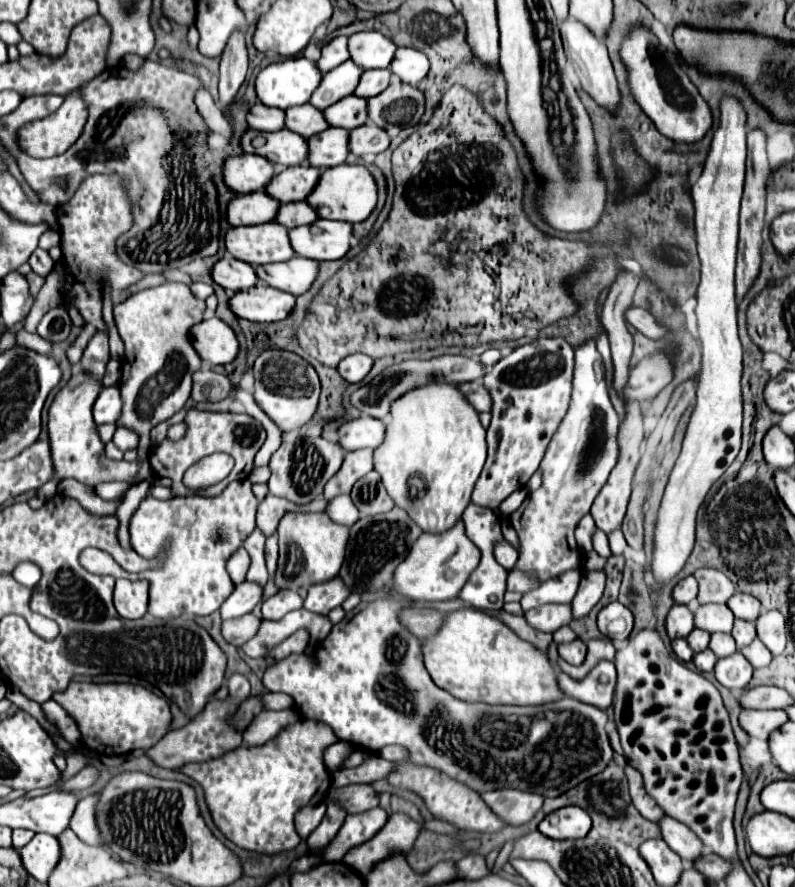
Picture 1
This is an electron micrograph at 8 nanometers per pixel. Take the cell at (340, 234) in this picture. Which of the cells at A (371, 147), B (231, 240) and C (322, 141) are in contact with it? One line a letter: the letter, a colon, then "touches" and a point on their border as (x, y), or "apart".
A: apart
B: touches (290, 243)
C: apart

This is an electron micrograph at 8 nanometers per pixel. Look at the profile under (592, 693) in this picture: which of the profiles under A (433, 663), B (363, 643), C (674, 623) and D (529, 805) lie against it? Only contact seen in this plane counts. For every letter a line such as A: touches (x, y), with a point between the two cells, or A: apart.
A: touches (556, 674)
B: touches (587, 703)
C: apart
D: apart

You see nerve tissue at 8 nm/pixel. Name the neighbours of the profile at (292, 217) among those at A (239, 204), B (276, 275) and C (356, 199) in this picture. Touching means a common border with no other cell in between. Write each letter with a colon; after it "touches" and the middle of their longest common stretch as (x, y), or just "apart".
A: touches (276, 211)
B: apart
C: touches (312, 208)

